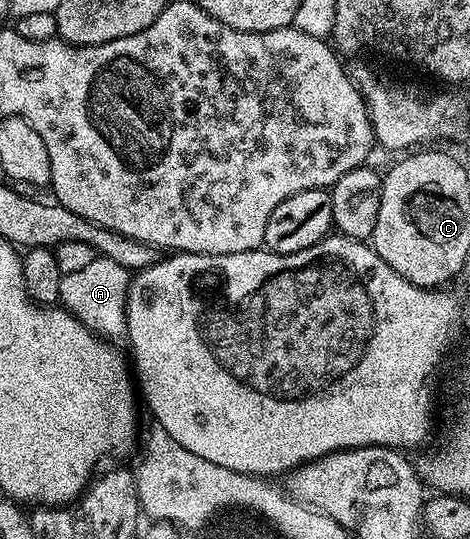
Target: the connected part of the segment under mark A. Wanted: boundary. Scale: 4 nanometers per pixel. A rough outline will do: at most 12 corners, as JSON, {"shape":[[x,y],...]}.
{"shape":[[94,255],[62,276],[60,303],[102,338],[124,337],[130,269]]}

